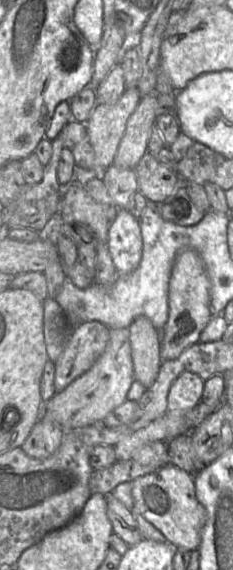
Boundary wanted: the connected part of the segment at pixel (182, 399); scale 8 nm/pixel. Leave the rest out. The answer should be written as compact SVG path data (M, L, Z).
M185 371L174 381L168 394L168 412L190 411L201 401L205 381L193 372Z

